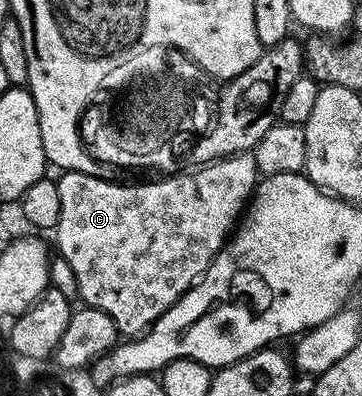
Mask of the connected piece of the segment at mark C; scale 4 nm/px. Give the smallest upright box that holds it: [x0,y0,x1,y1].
[54,152,258,336]

